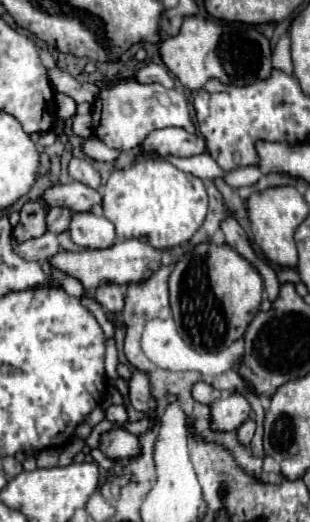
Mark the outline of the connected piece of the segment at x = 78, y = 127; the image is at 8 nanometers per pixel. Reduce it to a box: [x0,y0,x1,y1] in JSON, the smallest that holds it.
[72,104,92,138]

